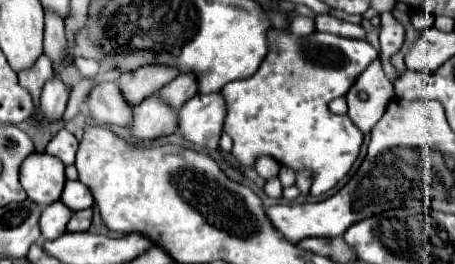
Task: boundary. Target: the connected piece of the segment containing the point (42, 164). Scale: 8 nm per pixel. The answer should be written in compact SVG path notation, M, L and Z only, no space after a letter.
M32 152L20 166L20 182L30 200L48 206L60 200L60 194L64 190L64 164L46 152Z

